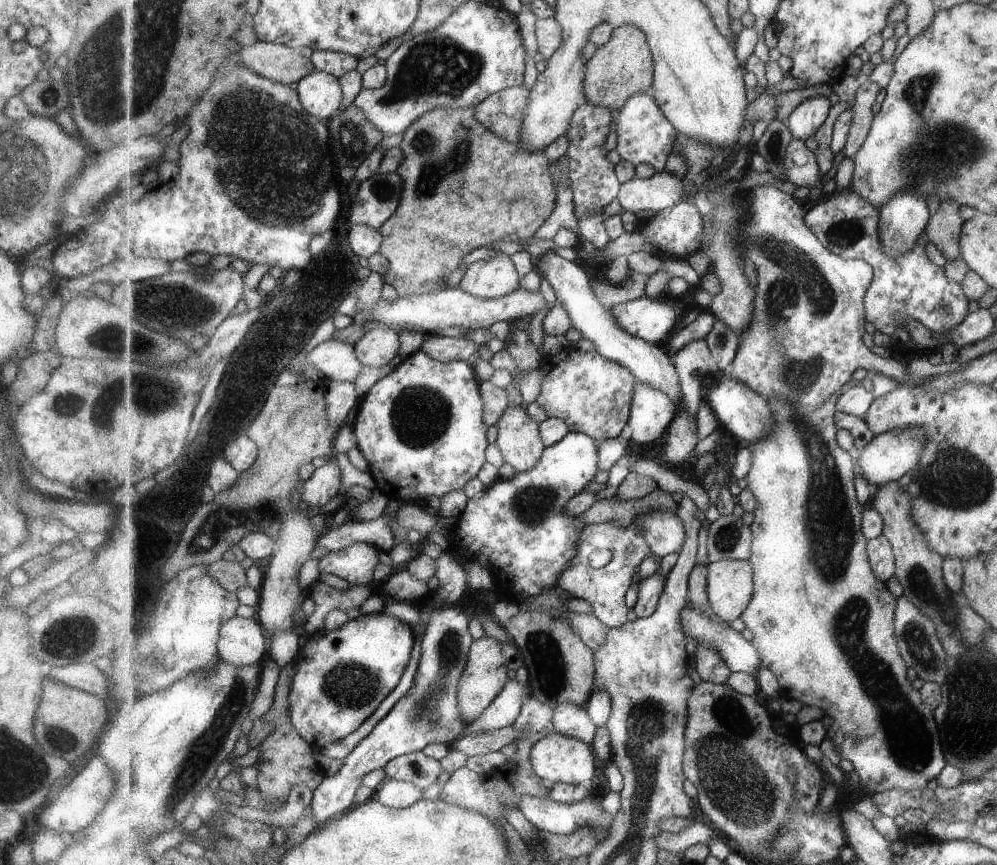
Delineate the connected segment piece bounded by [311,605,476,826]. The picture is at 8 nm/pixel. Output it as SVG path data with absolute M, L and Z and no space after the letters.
M447 605L433 612L422 640L422 655L409 694L344 758L341 768L332 777L325 776L321 786L313 791L311 811L318 826L343 816L353 808L361 780L369 772L377 768L385 770L387 763L393 759L423 751L433 743L453 746L467 730L468 725L460 713L458 690L470 659L471 647L476 642L469 632L469 622L471 616L465 614L463 605Z

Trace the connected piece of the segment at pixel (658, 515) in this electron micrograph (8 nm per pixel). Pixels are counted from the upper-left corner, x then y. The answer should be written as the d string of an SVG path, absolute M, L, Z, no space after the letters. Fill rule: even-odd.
M647 511L636 515L633 522L640 525L640 532L648 540L653 555L663 558L667 554L681 552L684 547L687 533L677 511Z

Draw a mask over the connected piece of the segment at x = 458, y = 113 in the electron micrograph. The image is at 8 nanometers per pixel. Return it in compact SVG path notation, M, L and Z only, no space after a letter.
M465 107L460 109L435 109L417 119L407 128L401 143L399 144L404 154L404 161L397 170L404 180L402 198L391 218L387 219L379 228L382 236L382 245L379 253L389 262L388 270L383 275L387 284L390 284L401 297L413 295L424 295L427 293L438 293L449 288L445 282L445 276L455 272L463 264L465 256L471 254L473 250L481 246L489 247L495 240L514 241L533 239L536 232L547 222L557 206L558 193L553 186L550 174L550 158L547 156L546 149L532 149L526 147L525 143L513 144L506 141L503 137L497 136L491 129L485 128L476 117L476 107Z

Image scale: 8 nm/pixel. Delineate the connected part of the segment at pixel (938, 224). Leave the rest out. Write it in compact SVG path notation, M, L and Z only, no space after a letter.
M943 201L939 210L931 215L926 233L946 256L947 262L957 262L962 256L960 240L966 221L961 216L958 201Z

